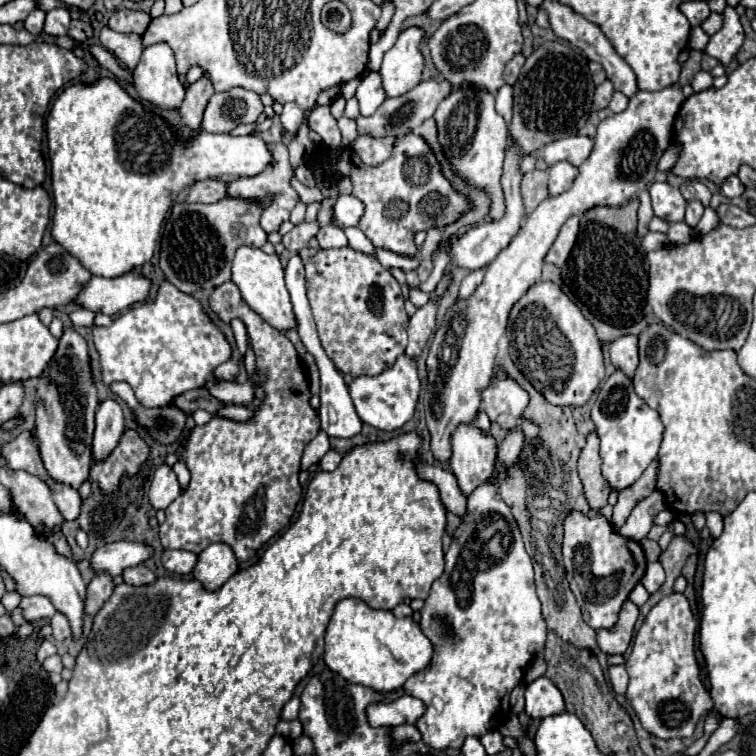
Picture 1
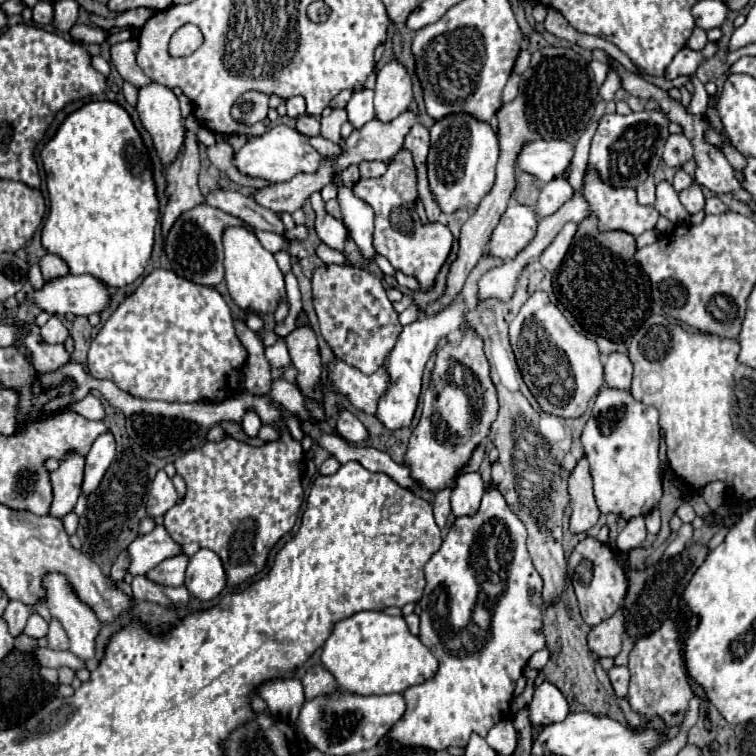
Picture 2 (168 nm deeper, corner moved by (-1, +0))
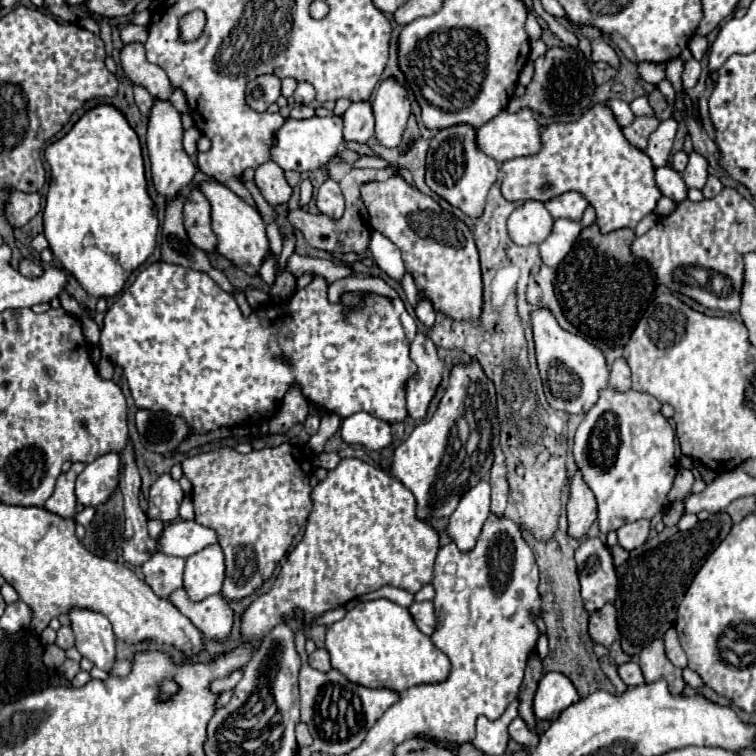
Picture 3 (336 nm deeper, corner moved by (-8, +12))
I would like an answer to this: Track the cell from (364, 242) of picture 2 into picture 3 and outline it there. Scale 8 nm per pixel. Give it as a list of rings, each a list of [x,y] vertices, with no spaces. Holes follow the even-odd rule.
[[[372,230],[368,250],[372,252],[380,270],[384,270],[386,274],[390,274],[396,280],[402,278],[404,264],[402,264],[402,258],[400,258],[400,250],[384,234],[380,234],[378,230]]]

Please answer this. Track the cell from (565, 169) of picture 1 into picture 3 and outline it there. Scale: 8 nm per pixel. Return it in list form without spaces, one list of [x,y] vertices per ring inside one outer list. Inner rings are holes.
[[[564,192],[546,202],[546,208],[552,214],[552,218],[570,218],[570,220],[580,220],[586,206],[588,202],[580,192]]]

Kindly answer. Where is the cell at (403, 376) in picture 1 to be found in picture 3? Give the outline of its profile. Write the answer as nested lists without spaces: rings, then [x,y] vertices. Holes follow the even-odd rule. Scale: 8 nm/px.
[[[418,332],[410,344],[410,358],[418,366],[418,372],[408,378],[406,392],[406,410],[412,418],[424,418],[428,404],[442,380],[442,362],[438,360],[436,346],[428,334]]]

